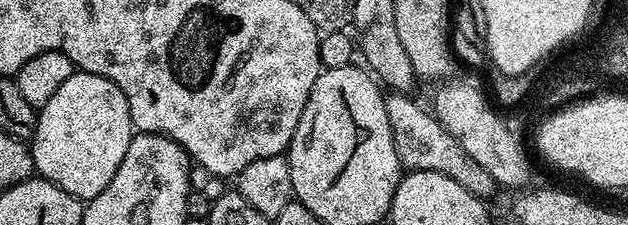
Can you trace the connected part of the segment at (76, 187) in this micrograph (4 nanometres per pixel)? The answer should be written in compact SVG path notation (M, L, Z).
M76 71L43 109L38 110L35 122L35 132L29 141L31 158L35 164L35 173L44 181L52 181L69 195L86 203L91 201L105 187L109 187L109 179L117 175L117 167L121 167L121 159L125 159L125 151L129 151L129 143L133 136L133 126L129 115L129 103L117 87L109 79L101 75Z

